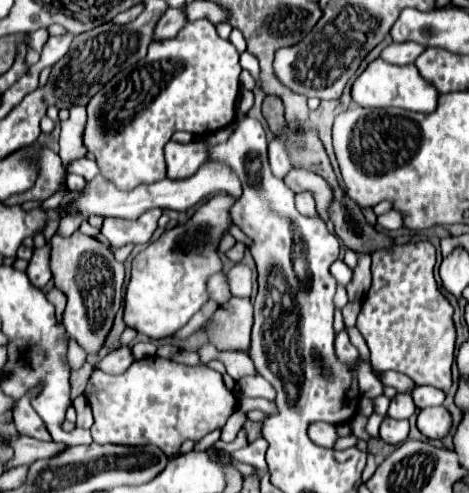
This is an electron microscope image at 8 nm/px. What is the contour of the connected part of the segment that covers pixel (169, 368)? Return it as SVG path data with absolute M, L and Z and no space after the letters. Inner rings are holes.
M164 358L136 360L124 374L106 374L94 368L84 398L94 412L92 438L96 444L156 444L174 456L184 440L200 440L224 426L236 410L236 398L226 390L222 374L206 366L184 366Z

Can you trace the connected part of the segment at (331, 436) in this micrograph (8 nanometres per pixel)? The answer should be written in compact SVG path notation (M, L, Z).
M326 422L312 424L312 428L308 430L308 434L310 434L312 442L316 442L318 446L324 446L324 448L334 448L334 444L338 440L336 426L334 424L326 424Z

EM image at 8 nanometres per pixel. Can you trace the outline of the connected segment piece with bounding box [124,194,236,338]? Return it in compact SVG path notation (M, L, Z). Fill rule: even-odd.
M216 194L212 196L206 204L202 204L194 216L184 222L174 226L172 230L166 230L160 240L148 244L132 262L132 278L126 288L126 308L124 308L124 322L138 330L140 334L146 334L150 338L166 338L178 332L182 326L188 324L188 320L202 310L202 306L210 300L206 282L212 274L222 272L222 260L218 256L218 246L222 236L228 232L232 226L232 216L230 208L236 200L228 194Z

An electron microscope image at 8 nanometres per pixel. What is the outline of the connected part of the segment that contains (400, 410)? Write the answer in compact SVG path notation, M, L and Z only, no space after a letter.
M398 394L388 408L388 416L392 416L394 420L408 420L412 414L416 412L416 406L412 402L412 396L406 394Z

